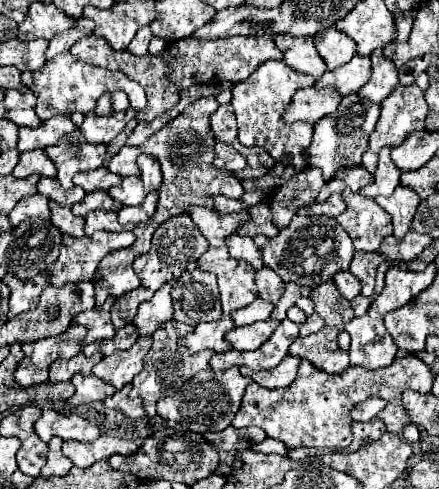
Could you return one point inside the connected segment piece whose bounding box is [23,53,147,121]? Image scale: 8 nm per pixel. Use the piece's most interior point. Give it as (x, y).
(65, 85)

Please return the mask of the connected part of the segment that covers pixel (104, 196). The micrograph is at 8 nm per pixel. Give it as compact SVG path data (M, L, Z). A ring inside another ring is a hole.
M93 191L93 193L87 193L81 203L75 203L75 205L71 207L73 215L79 215L79 217L85 217L85 213L87 213L87 211L93 211L93 209L119 211L119 209L121 209L121 203L117 203L115 199L111 199L107 191Z

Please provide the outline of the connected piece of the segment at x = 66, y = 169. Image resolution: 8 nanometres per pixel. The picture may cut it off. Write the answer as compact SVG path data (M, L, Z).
M79 129L71 133L71 139L61 139L61 143L51 145L45 149L47 157L57 167L57 181L69 189L73 187L73 175L97 169L105 161L107 147L87 143Z

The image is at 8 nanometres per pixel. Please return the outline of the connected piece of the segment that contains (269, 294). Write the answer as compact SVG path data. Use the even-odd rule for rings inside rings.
M263 267L255 273L255 283L259 289L259 297L265 301L271 301L271 303L277 303L277 299L285 291L283 279L275 271L269 271L269 267Z

